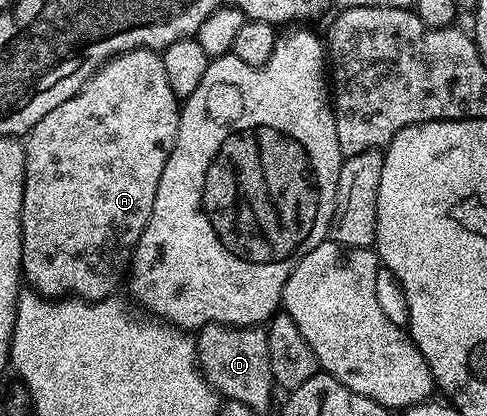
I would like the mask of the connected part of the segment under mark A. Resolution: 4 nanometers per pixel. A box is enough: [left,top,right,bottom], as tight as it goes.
[20,47,181,301]

